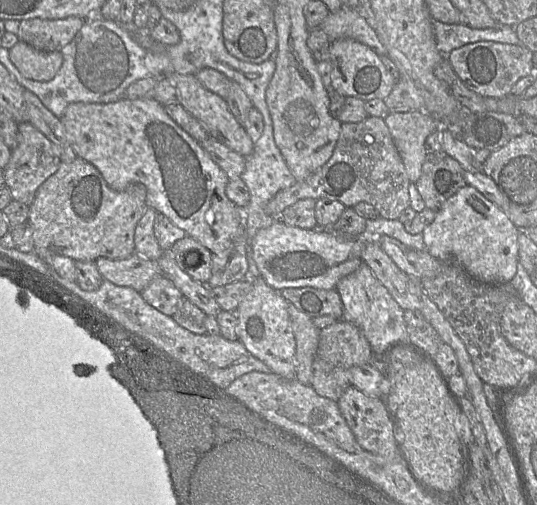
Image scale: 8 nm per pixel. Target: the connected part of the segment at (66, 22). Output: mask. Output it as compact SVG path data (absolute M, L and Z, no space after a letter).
M77 16L25 19L20 21L18 38L40 51L60 51L72 41L85 22L86 19Z

